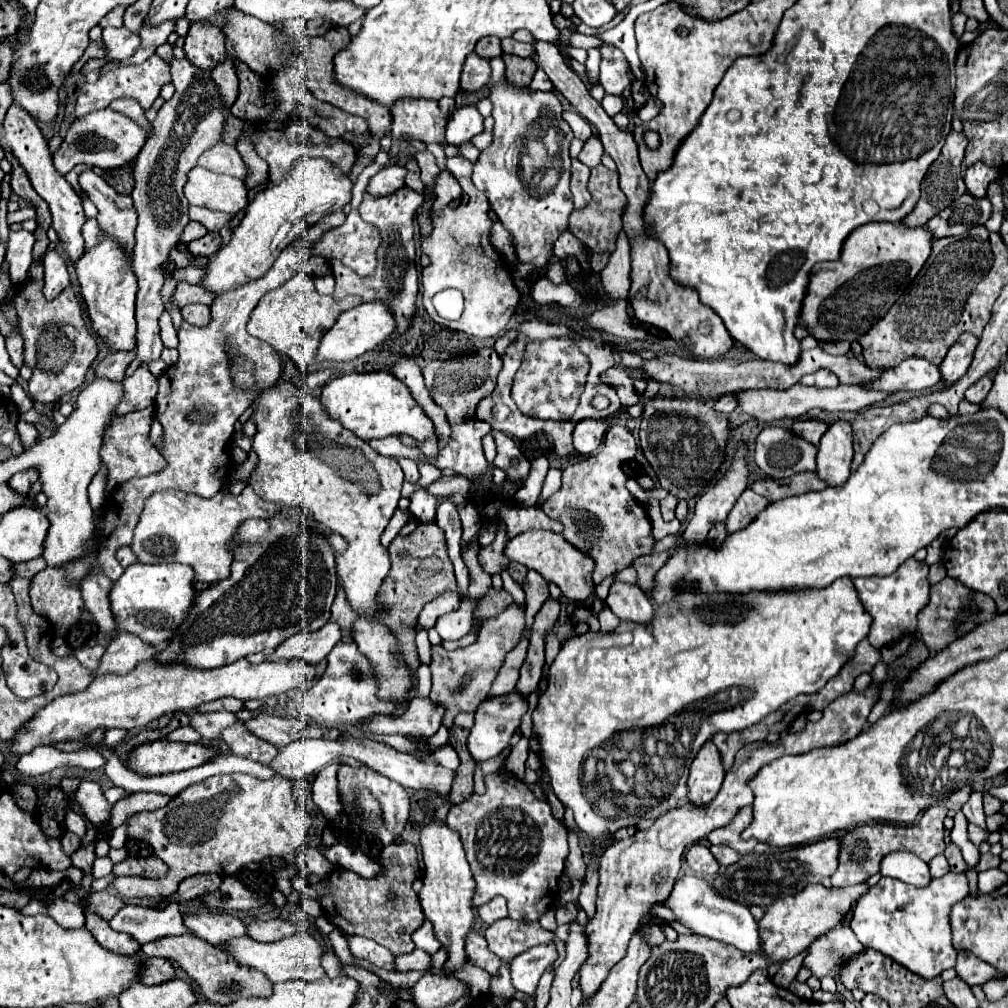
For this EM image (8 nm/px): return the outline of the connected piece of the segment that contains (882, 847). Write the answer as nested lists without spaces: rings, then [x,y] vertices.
[[[943,802],[936,803],[929,807],[920,821],[914,825],[888,825],[888,823],[874,823],[874,825],[864,825],[848,831],[842,837],[842,853],[840,853],[840,865],[836,873],[830,877],[834,887],[848,887],[866,881],[870,875],[878,873],[880,861],[884,855],[892,851],[912,851],[916,853],[922,861],[930,861],[934,855],[944,853],[944,817],[946,817],[946,806]]]

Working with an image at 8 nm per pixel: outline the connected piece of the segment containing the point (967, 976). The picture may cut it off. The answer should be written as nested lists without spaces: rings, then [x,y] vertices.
[[[958,953],[958,959],[956,959],[956,973],[962,981],[966,981],[968,985],[984,985],[988,979],[994,979],[994,977],[1004,977],[1000,975],[992,965],[984,963],[982,959],[978,959],[976,955],[972,953]]]

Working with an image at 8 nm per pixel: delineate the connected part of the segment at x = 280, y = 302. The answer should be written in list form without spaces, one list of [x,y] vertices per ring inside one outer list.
[[[298,273],[290,281],[286,281],[282,287],[266,293],[260,299],[260,303],[256,305],[256,309],[250,315],[246,329],[250,335],[270,343],[276,351],[290,357],[302,371],[306,371],[308,365],[316,357],[316,347],[320,345],[324,331],[332,329],[332,325],[336,323],[338,315],[344,309],[356,307],[360,303],[362,303],[362,299],[356,299],[356,297],[348,297],[348,299],[342,299],[340,303],[336,303],[336,299],[332,299],[332,295],[320,295],[314,289],[310,275]]]

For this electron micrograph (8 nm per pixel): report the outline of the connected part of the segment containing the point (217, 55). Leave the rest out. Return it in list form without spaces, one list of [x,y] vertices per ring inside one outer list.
[[[194,21],[190,23],[184,51],[186,59],[196,67],[212,69],[226,57],[224,31],[220,31],[220,27],[210,21]]]

